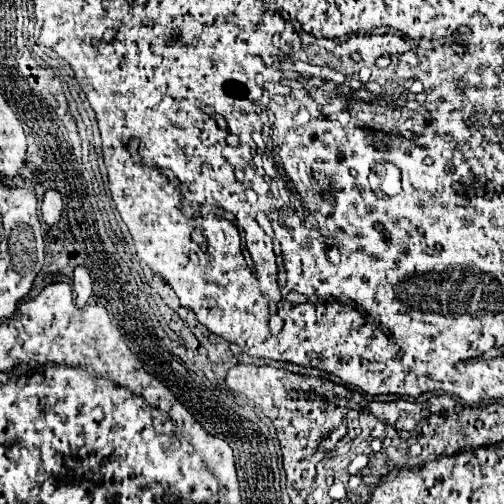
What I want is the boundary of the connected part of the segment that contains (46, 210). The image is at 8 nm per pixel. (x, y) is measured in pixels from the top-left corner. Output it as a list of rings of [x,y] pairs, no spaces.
[[[47,190],[45,192],[45,198],[43,198],[43,204],[41,204],[41,218],[43,222],[51,228],[59,222],[61,218],[64,203],[59,192],[57,190]]]

